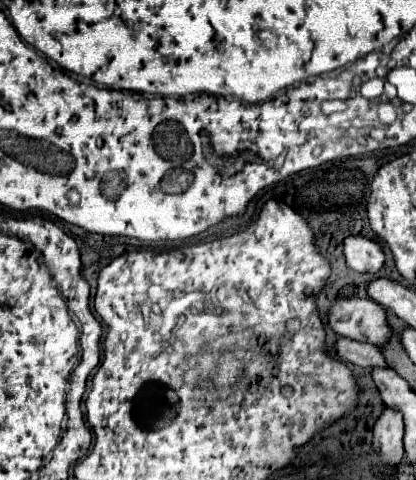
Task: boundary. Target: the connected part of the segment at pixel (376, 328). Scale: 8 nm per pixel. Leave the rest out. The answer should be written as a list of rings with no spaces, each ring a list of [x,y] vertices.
[[[336,298],[328,310],[330,328],[338,336],[382,346],[390,336],[386,312],[370,298]]]

